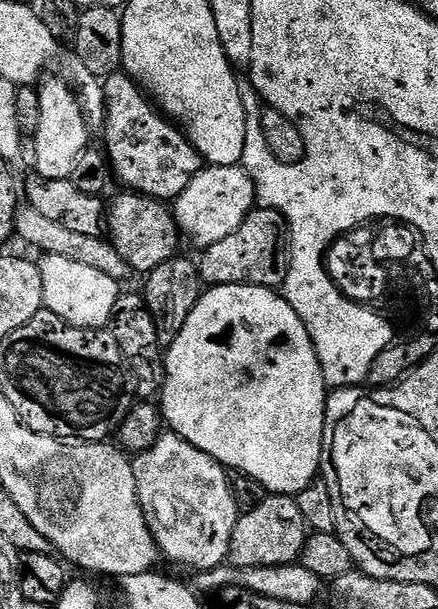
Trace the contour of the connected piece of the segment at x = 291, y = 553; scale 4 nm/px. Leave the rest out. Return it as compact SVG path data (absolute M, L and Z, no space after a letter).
M280 494L266 495L249 513L240 513L235 526L235 534L231 534L228 563L235 568L254 568L255 566L283 566L295 564L301 559L301 551L305 541L309 539L311 529L303 518L303 510L299 510L296 499Z

